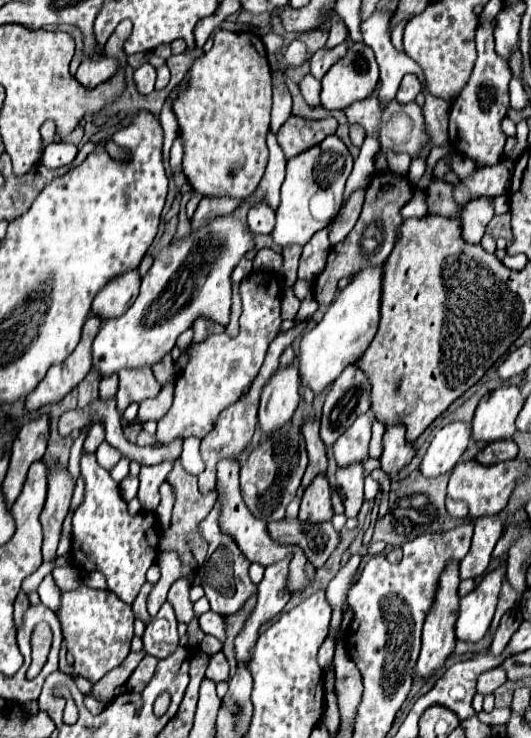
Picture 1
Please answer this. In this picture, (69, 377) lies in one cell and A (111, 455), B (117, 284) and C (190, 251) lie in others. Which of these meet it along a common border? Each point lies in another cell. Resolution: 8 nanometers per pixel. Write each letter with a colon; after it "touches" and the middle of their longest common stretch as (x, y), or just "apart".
A: apart
B: touches (97, 315)
C: touches (92, 343)

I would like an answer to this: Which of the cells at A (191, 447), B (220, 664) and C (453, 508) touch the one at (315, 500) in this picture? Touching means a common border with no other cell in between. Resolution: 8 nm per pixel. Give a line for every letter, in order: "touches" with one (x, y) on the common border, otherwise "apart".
A: apart
B: apart
C: apart

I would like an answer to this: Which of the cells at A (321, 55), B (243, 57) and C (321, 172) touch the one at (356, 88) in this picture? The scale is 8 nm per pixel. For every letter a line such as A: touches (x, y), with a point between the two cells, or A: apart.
A: touches (337, 60)
B: apart
C: apart

